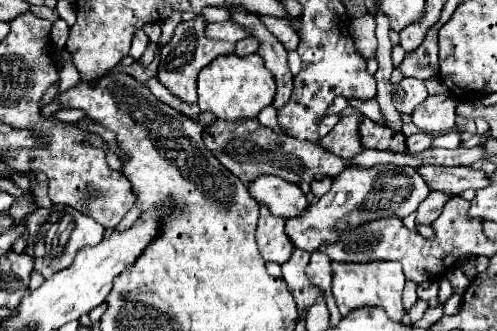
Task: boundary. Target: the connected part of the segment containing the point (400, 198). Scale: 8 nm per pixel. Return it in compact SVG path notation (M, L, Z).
M349 164L345 172L333 178L331 190L319 198L319 202L311 204L301 216L285 220L285 234L293 240L295 248L315 252L323 242L339 240L343 230L361 226L375 218L399 216L415 212L417 206L427 198L429 188L415 168L409 166L377 166L377 168L361 168L357 164Z

